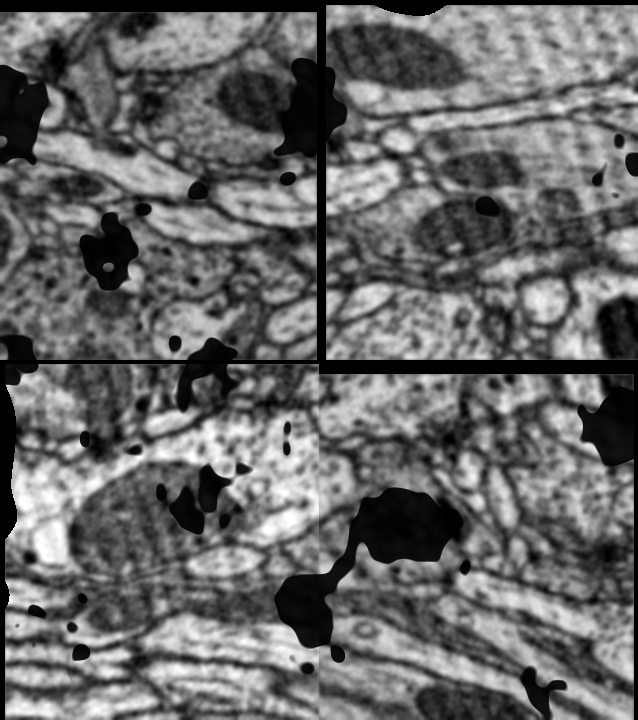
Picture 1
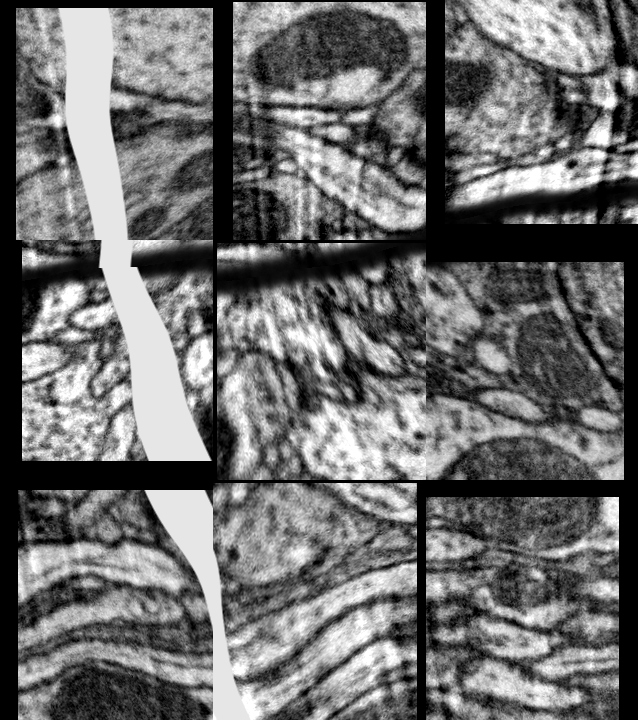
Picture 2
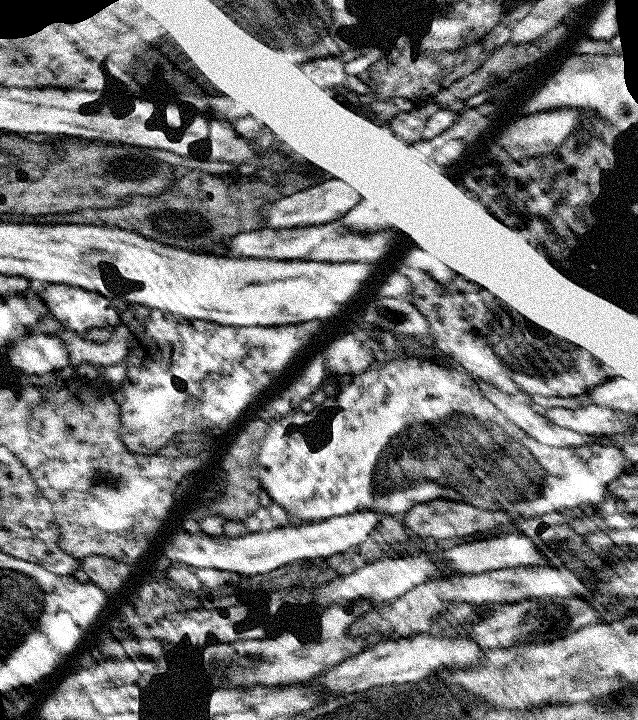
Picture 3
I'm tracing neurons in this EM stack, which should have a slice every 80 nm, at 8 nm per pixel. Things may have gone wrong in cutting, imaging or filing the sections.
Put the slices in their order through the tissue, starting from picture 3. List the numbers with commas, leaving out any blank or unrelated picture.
3, 2, 1

